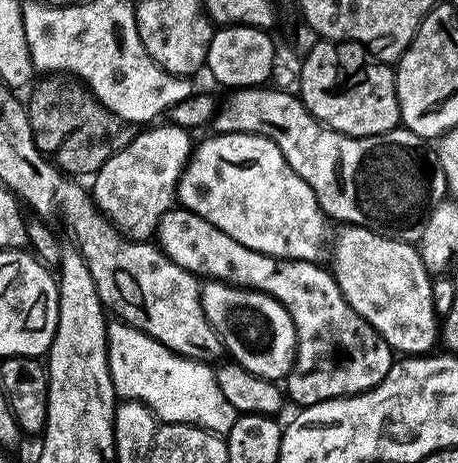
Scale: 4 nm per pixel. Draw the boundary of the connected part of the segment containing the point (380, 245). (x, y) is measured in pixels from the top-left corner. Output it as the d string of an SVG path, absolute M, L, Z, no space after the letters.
M342 225L334 239L334 267L332 274L348 305L374 326L383 341L398 353L418 357L429 349L440 335L440 319L434 310L432 275L422 263L417 246L401 243L401 238L371 231L369 227Z

